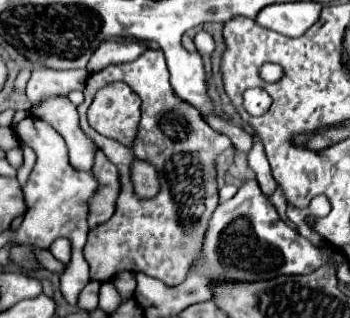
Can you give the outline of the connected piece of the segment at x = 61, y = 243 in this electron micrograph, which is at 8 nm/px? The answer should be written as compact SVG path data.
M57 238L51 246L49 246L49 252L63 264L67 264L71 260L71 248L69 248L69 242L65 238Z

